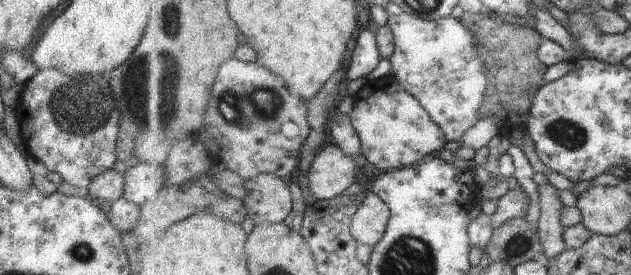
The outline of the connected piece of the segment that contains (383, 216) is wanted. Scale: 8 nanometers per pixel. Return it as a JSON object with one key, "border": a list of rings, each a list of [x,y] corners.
{"border":[[[370,190],[351,223],[352,235],[361,245],[374,247],[384,237],[390,218],[390,208]]]}

